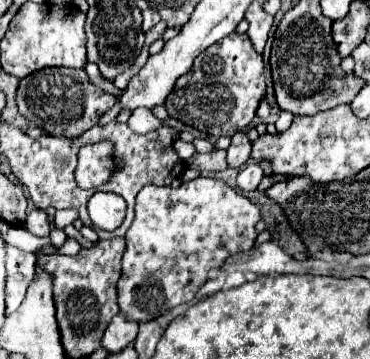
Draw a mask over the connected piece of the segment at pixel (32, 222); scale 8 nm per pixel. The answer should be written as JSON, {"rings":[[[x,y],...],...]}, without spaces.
{"rings":[[[33,210],[25,220],[25,228],[35,236],[49,236],[49,232],[51,232],[47,214],[43,210]]]}

